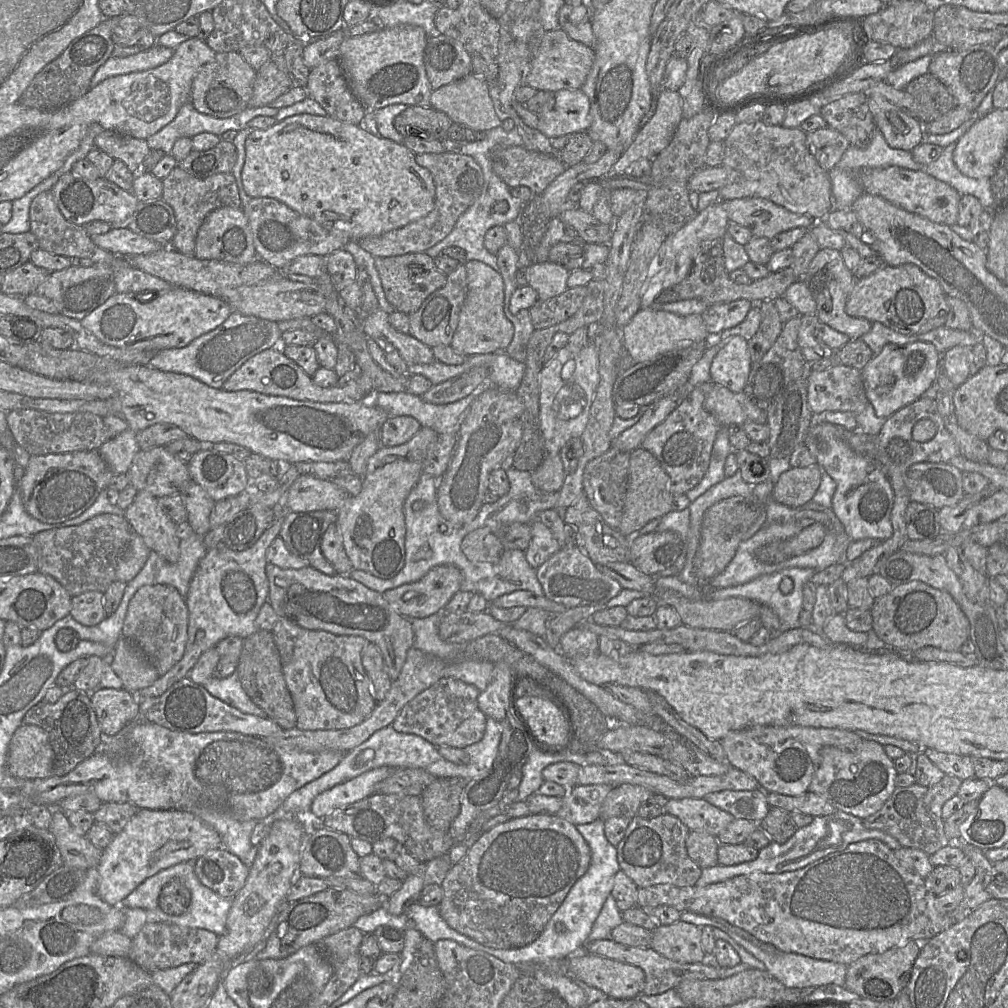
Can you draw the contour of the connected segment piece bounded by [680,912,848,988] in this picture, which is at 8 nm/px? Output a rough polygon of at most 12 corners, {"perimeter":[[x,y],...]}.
{"perimeter":[[693,912],[680,920],[727,933],[786,987],[845,987],[847,964],[748,941]]}

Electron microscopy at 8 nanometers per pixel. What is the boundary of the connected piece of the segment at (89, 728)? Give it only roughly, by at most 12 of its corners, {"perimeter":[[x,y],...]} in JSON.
{"perimeter":[[90,693],[42,700],[22,723],[48,733],[52,776],[97,751],[102,732]]}

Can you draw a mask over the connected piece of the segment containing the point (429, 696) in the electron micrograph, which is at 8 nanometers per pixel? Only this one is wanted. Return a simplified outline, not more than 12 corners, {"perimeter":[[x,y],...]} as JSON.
{"perimeter":[[441,678],[391,725],[435,746],[479,742],[474,685]]}

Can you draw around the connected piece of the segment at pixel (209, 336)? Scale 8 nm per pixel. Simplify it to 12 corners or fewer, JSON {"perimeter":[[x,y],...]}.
{"perimeter":[[232,311],[148,365],[219,389],[280,345],[274,321]]}

